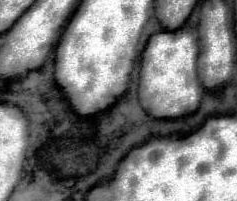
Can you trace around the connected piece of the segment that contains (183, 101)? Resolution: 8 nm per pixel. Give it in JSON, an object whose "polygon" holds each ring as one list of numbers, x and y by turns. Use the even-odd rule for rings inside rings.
{"polygon":[[186,26,174,32,162,30,148,40,148,46,142,54,138,86,140,104,148,116,158,120,178,120,198,110,204,92,196,74,196,56,198,56,196,34]]}

